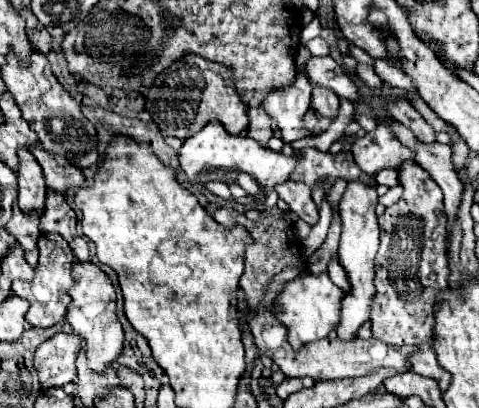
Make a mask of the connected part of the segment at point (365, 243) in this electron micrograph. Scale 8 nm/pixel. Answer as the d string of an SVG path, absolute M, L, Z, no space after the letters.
M348 183L342 201L340 201L340 219L342 219L342 239L338 249L338 261L344 267L350 283L350 291L342 299L342 321L336 329L342 341L358 337L358 329L370 321L370 311L374 305L374 259L378 251L378 221L374 207L378 203L376 189L362 183Z

